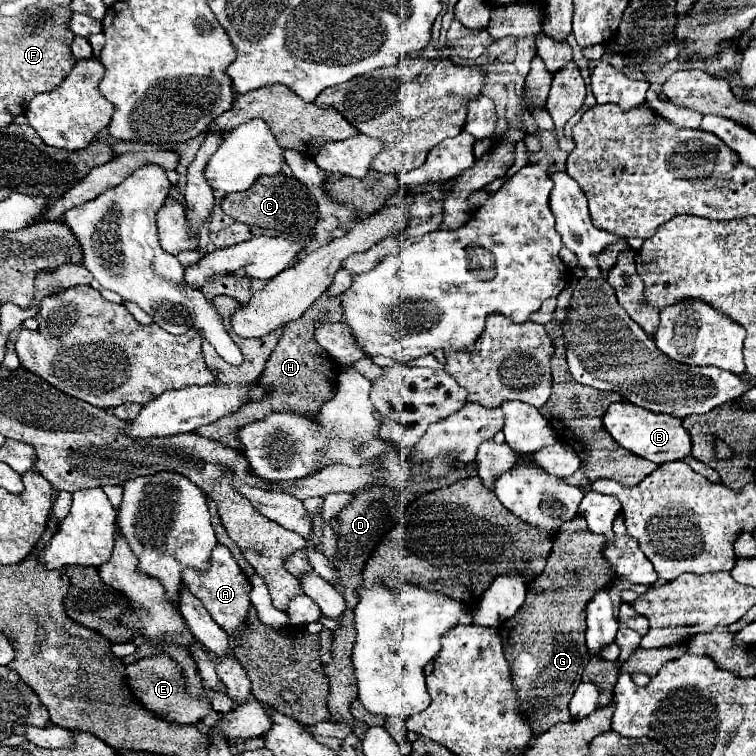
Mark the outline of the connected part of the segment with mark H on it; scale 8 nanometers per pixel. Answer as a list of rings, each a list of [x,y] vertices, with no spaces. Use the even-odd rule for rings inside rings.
[[[324,292],[300,318],[288,322],[284,326],[282,338],[276,344],[274,352],[270,354],[264,372],[258,376],[258,386],[264,390],[262,398],[254,400],[246,400],[236,412],[218,418],[218,422],[200,426],[194,430],[194,434],[222,442],[224,446],[236,448],[236,450],[244,450],[238,432],[240,428],[244,428],[246,424],[252,424],[256,420],[264,420],[266,416],[274,414],[274,412],[300,412],[302,416],[308,418],[316,418],[322,410],[322,406],[336,396],[336,380],[338,374],[342,370],[342,366],[316,342],[314,332],[316,326],[322,322],[342,322],[342,300],[340,296],[330,296],[328,292]]]

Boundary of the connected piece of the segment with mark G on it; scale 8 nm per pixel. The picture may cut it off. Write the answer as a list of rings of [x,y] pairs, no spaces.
[[[578,514],[564,522],[556,534],[552,554],[548,556],[542,574],[528,584],[524,606],[498,628],[504,642],[504,656],[512,672],[520,714],[526,716],[536,734],[548,732],[558,722],[572,720],[568,702],[576,692],[590,658],[584,638],[584,606],[596,590],[608,588],[614,580],[612,568],[600,552],[602,546],[604,536],[592,534],[584,518]]]

